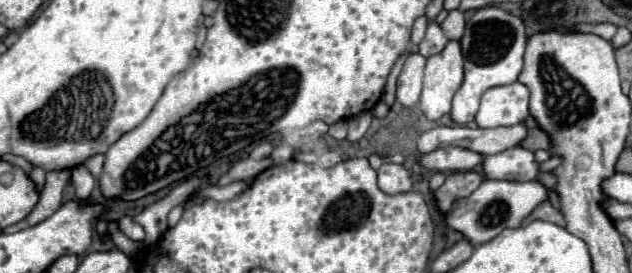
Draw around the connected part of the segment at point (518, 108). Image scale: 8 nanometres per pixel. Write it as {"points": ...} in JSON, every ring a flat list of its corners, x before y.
{"points":[[520,82,496,86,484,92,476,124,480,128,514,126,528,116,528,88]]}

